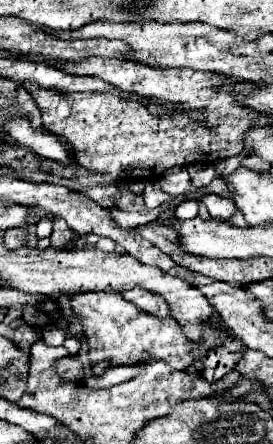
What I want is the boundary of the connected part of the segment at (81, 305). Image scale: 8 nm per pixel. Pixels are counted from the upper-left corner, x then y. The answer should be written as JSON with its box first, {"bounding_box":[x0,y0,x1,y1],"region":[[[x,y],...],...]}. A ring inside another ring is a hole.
{"bounding_box":[72,292,228,370],"region":[[[86,292],[86,294],[74,294],[72,296],[72,310],[80,314],[82,324],[86,328],[88,338],[88,354],[90,362],[98,362],[104,358],[110,358],[110,364],[138,364],[144,356],[150,360],[164,360],[176,370],[186,370],[194,358],[202,358],[206,350],[220,346],[228,332],[218,326],[206,326],[204,330],[204,342],[196,344],[188,340],[180,328],[180,324],[174,318],[158,320],[152,314],[142,312],[132,302],[126,302],[122,294],[118,292]]]}

